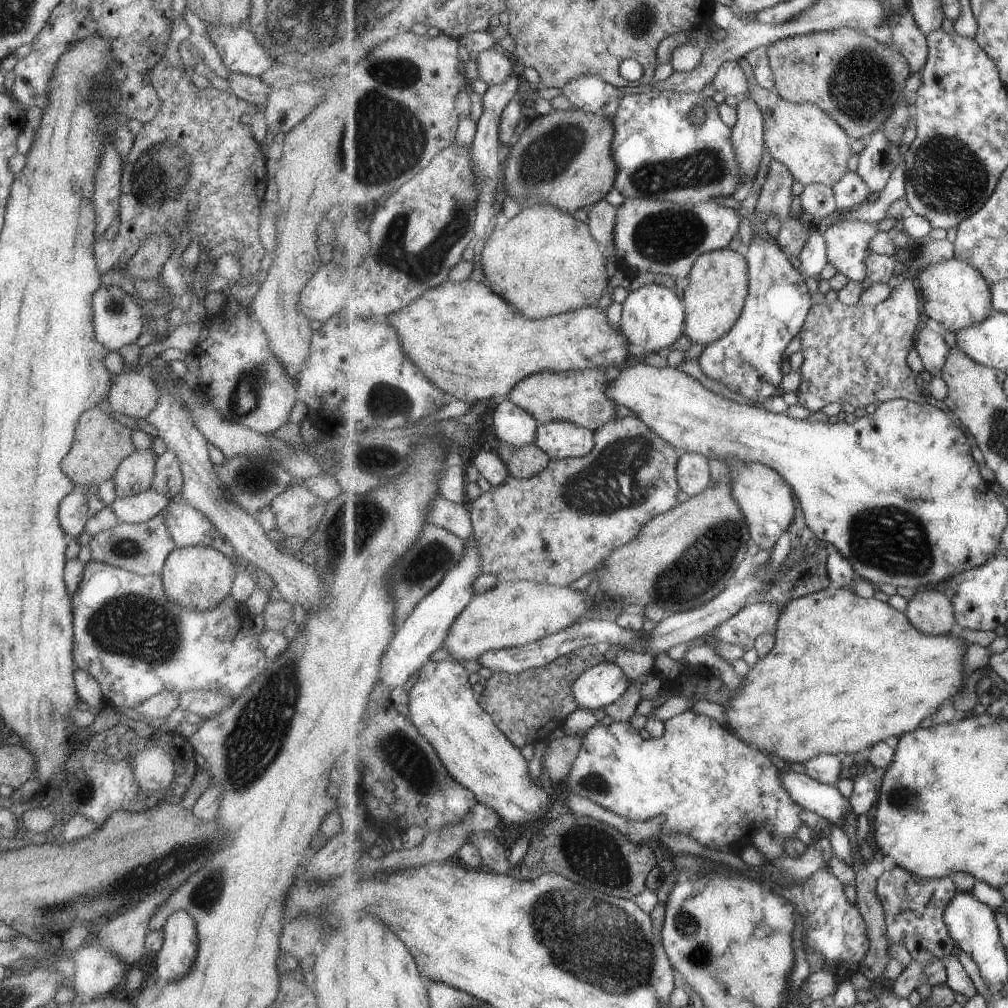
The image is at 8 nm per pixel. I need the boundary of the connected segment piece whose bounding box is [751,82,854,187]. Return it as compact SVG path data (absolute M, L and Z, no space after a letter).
M751 84L752 96L764 112L766 146L772 157L787 164L798 181L810 184L830 184L834 187L850 170L854 156L854 139L818 104L795 103L782 98L777 90Z

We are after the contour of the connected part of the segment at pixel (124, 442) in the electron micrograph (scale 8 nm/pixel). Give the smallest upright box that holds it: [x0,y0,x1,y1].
[61,406,135,489]

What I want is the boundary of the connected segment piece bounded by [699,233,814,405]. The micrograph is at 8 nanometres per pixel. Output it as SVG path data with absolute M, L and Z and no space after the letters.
M760 233L756 235L747 254L750 263L750 294L740 320L736 326L724 338L716 340L705 348L699 362L703 372L734 392L738 392L756 404L766 404L770 398L784 394L782 380L787 372L786 348L792 344L792 340L805 329L809 314L813 309L812 294L808 284L808 278L800 272L792 262L785 250L779 244L779 240Z

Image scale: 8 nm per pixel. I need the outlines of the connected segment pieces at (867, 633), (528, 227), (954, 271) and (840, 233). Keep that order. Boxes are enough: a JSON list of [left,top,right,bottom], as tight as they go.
[[728,588,968,763],[482,203,610,319],[921,258,994,337],[824,220,880,284]]

